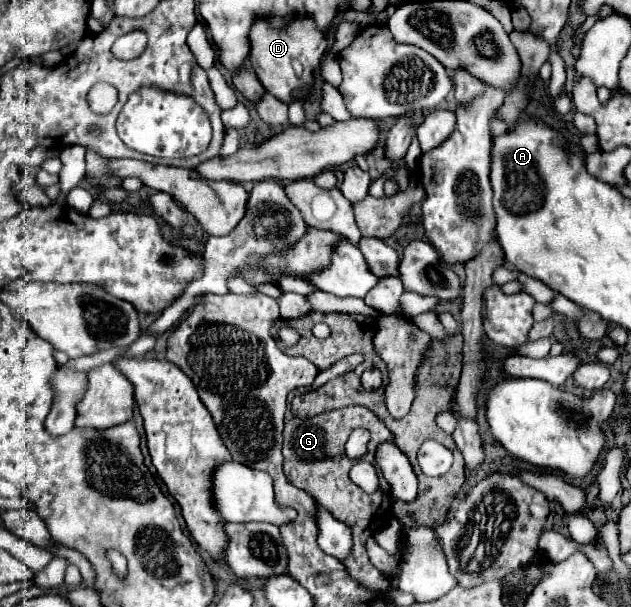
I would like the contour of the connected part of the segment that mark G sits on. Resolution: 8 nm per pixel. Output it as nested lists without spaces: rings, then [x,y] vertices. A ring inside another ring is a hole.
[[[348,406],[342,410],[330,410],[330,412],[324,412],[316,418],[308,418],[308,420],[294,418],[288,414],[286,428],[284,428],[284,450],[282,450],[284,452],[284,472],[294,486],[308,492],[334,518],[338,518],[340,522],[344,522],[352,528],[354,550],[352,550],[352,556],[348,560],[344,560],[352,578],[362,580],[362,584],[368,588],[386,590],[390,582],[382,576],[382,572],[378,572],[370,564],[370,560],[366,560],[366,540],[368,540],[368,536],[372,536],[378,530],[380,522],[384,520],[386,500],[388,500],[388,518],[390,518],[392,500],[390,500],[388,488],[380,488],[374,494],[366,494],[350,480],[348,474],[350,474],[350,468],[354,462],[344,454],[344,444],[346,444],[350,432],[356,428],[366,428],[372,432],[372,442],[368,444],[370,450],[376,450],[382,442],[390,442],[394,438],[392,432],[386,428],[386,424],[382,424],[382,420],[376,414],[366,412],[364,406]]]

